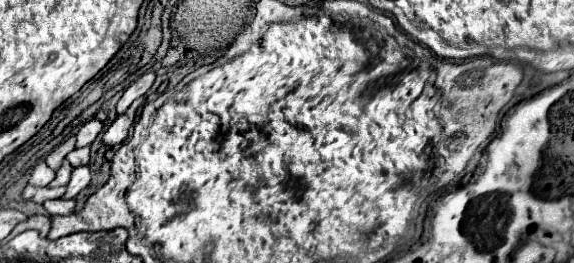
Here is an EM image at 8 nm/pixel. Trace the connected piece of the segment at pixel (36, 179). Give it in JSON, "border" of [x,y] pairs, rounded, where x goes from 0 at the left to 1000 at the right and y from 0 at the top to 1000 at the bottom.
{"border":[[[68,612],[56,643],[51,673],[51,703],[61,711],[78,711],[96,681],[96,650],[89,650],[85,635],[78,635],[78,612]]]}

